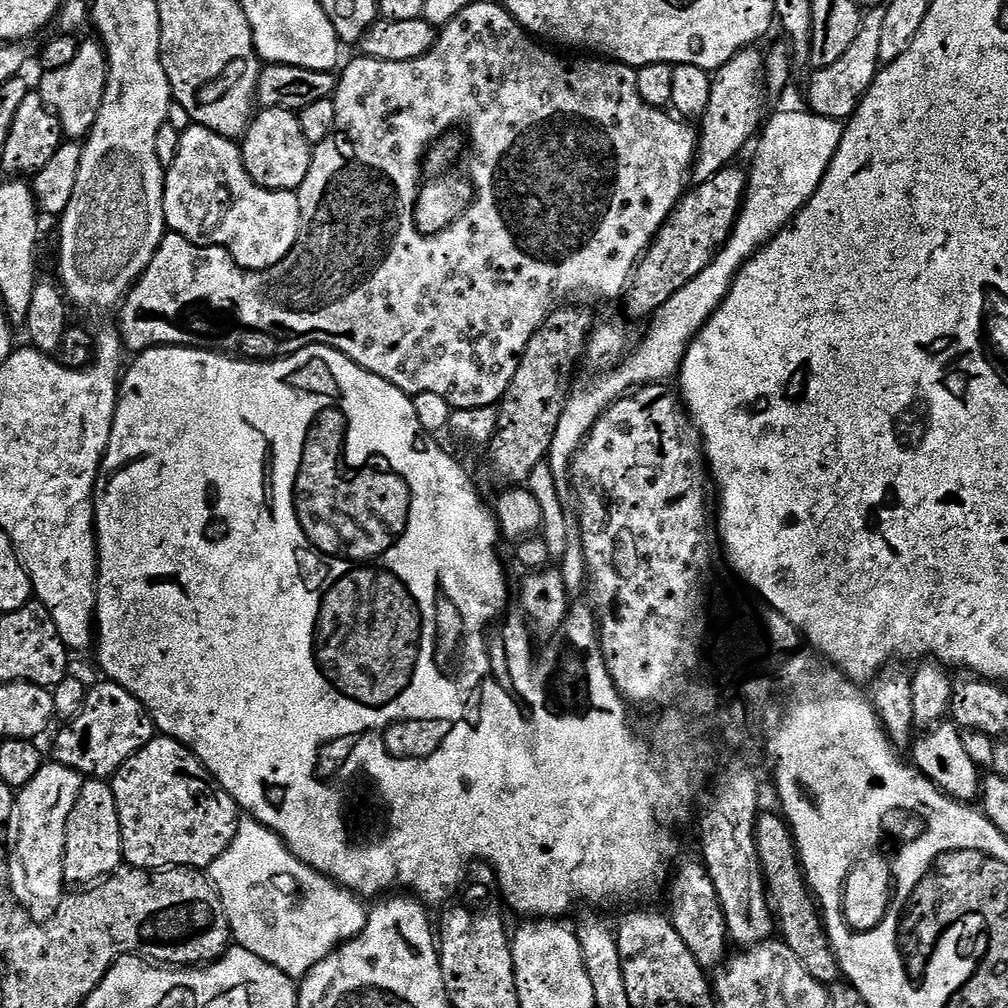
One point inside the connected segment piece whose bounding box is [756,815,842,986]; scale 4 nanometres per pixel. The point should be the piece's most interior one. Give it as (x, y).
(799, 919)

